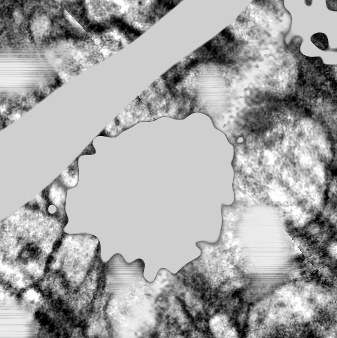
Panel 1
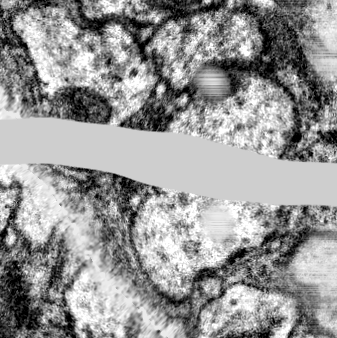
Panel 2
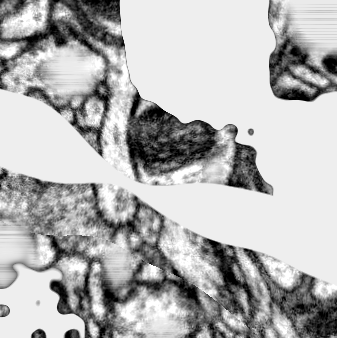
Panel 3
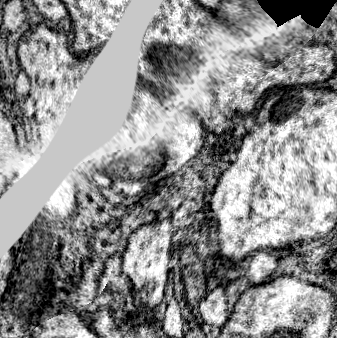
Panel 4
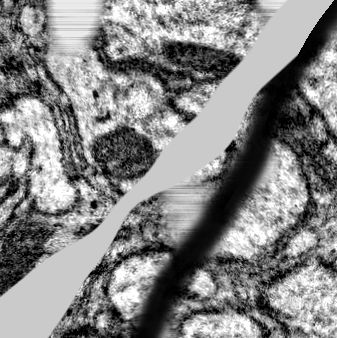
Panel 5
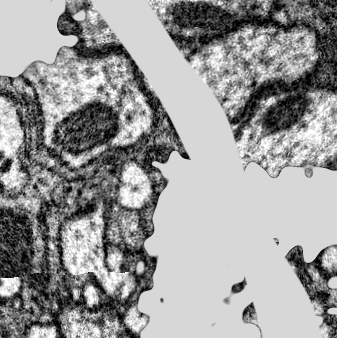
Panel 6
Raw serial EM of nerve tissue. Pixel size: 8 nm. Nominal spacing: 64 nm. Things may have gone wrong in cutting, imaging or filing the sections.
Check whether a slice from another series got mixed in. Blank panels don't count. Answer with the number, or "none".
3

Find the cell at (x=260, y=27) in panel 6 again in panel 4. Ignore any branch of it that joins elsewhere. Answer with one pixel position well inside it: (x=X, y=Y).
(x=221, y=98)

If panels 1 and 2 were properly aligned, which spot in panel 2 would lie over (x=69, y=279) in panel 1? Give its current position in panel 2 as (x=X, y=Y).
(x=24, y=259)

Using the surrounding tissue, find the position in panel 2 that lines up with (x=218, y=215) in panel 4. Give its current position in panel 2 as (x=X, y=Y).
(x=146, y=255)

